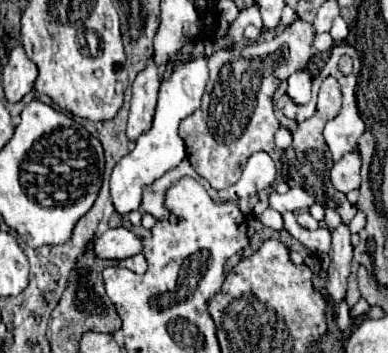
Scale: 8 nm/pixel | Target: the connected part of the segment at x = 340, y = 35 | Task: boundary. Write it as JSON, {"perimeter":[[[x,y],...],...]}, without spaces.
{"perimeter":[[[337,16],[337,18],[333,20],[333,26],[331,26],[329,34],[331,34],[331,38],[333,38],[335,44],[341,44],[341,42],[347,38],[349,30],[347,30],[347,24],[345,24],[345,20],[343,20],[341,16]]]}

